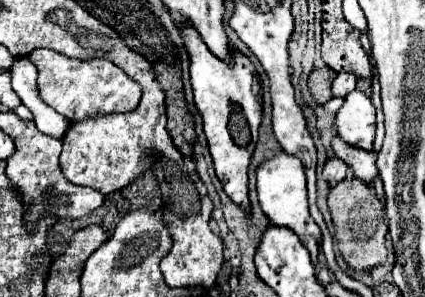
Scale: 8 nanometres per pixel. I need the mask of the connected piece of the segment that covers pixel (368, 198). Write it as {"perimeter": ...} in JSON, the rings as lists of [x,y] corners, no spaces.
{"perimeter":[[[348,177],[334,185],[328,193],[328,209],[334,223],[334,237],[338,241],[338,249],[354,271],[366,271],[378,267],[386,261],[386,247],[384,235],[388,233],[388,225],[384,221],[382,203],[378,201],[374,187],[358,181],[356,177]]]}

